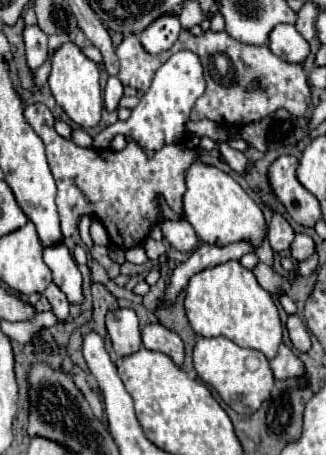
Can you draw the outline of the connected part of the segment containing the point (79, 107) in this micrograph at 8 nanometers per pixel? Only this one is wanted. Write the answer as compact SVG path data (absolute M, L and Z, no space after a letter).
M64 43L60 45L52 55L52 71L48 77L50 91L56 99L56 103L68 113L68 117L82 125L84 129L96 127L100 121L102 111L102 97L100 97L100 69L98 65L88 59L82 49L76 43Z

